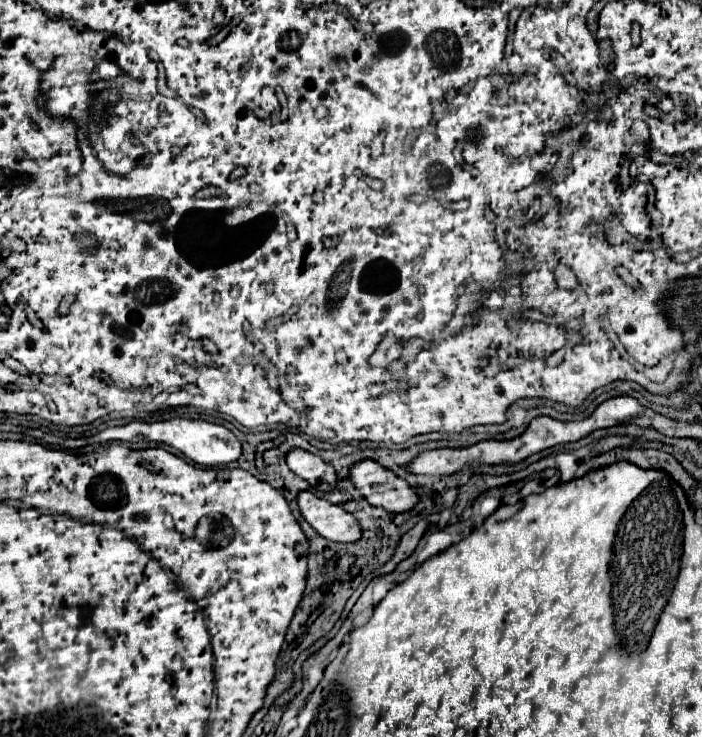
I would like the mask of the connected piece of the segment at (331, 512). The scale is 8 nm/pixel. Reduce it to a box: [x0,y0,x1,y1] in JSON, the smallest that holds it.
[299,491,361,543]

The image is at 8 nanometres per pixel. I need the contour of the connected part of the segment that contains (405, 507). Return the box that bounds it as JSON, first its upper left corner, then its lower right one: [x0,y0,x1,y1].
[349,459,419,513]

